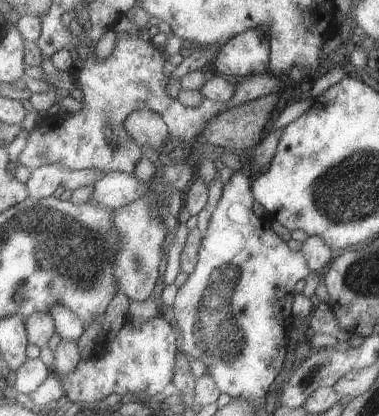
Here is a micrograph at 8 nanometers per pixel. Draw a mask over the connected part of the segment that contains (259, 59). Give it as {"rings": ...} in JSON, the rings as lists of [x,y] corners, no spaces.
{"rings":[[[255,29],[229,37],[219,48],[212,63],[225,76],[244,77],[268,70],[270,44]]]}

